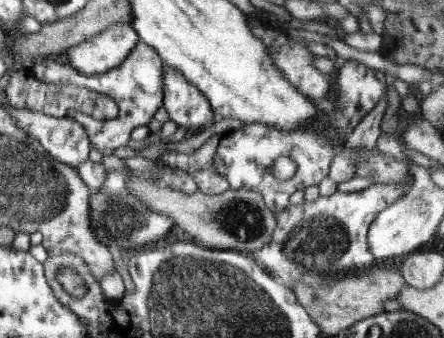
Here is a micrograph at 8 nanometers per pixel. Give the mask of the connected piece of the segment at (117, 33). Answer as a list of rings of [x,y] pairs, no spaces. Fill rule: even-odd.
[[[115,24],[68,49],[67,62],[81,74],[103,74],[120,66],[139,40],[131,24]]]

